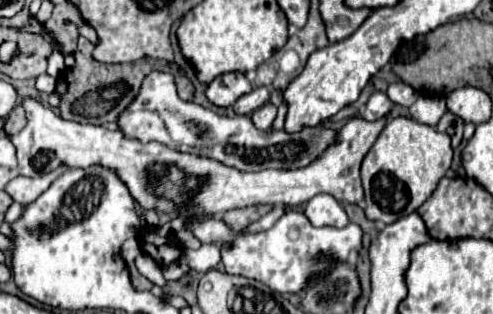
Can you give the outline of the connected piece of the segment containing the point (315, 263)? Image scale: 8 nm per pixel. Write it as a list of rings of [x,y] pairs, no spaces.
[[[287,210],[271,230],[237,234],[231,246],[221,246],[221,262],[227,274],[253,278],[279,294],[301,294],[313,276],[327,276],[335,262],[347,262],[351,252],[363,246],[363,232],[349,222],[345,228],[317,228],[299,210]]]

